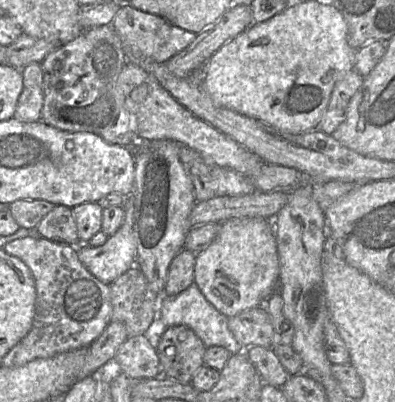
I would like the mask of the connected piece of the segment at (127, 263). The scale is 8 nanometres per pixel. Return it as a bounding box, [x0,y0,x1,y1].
[77,197,137,285]

